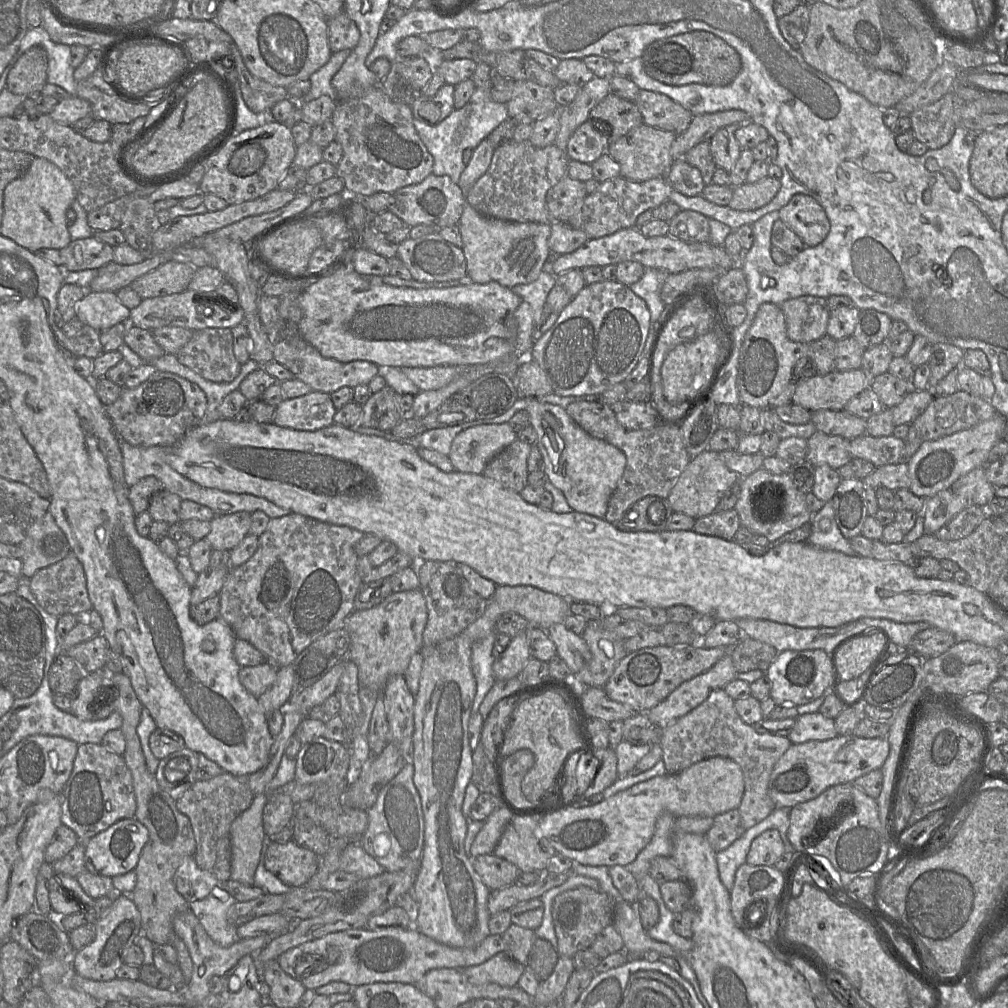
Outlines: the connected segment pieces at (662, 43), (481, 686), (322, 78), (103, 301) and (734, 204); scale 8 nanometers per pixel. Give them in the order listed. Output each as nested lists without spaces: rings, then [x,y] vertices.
[[[703,30],[656,40],[646,47],[641,59],[643,69],[650,77],[671,86],[691,83],[726,86],[736,78],[742,66],[741,57],[732,46]]]
[[[493,632],[471,645],[471,669],[476,681],[476,694],[472,705],[472,713],[479,712],[480,705],[495,682],[493,654],[496,632]]]
[[[350,49],[333,52],[328,62],[309,77],[311,88],[309,93],[304,96],[304,99],[301,102],[309,102],[322,95],[329,96],[332,100],[338,102],[338,95],[332,86],[331,80],[339,71],[350,53]]]
[[[88,292],[76,303],[76,318],[98,332],[128,321],[129,316],[130,310],[121,304],[115,292]]]
[[[766,177],[756,183],[744,183],[734,187],[729,206],[738,211],[750,211],[767,205],[779,192],[779,179]]]

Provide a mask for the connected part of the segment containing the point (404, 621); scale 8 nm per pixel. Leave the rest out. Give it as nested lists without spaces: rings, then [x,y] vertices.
[[[420,589],[392,592],[381,603],[364,610],[355,610],[347,619],[345,628],[350,637],[347,659],[358,667],[359,686],[364,686],[382,697],[382,691],[389,677],[404,675],[413,655],[424,647],[423,631],[428,619],[425,598]]]

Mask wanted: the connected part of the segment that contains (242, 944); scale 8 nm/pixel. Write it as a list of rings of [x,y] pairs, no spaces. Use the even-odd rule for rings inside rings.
[[[189,909],[176,914],[173,918],[175,934],[185,943],[193,962],[192,977],[186,988],[176,988],[186,994],[190,1002],[201,1002],[209,995],[219,995],[224,987],[226,973],[232,969],[238,961],[246,955],[255,955],[262,950],[272,938],[276,936],[257,936],[242,938],[234,944],[224,947],[214,942],[207,934],[198,918]]]

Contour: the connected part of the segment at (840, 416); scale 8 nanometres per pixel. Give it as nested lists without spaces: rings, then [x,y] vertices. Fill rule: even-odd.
[[[815,410],[810,412],[810,422],[818,432],[837,435],[846,440],[852,440],[866,434],[866,420],[845,410]]]

